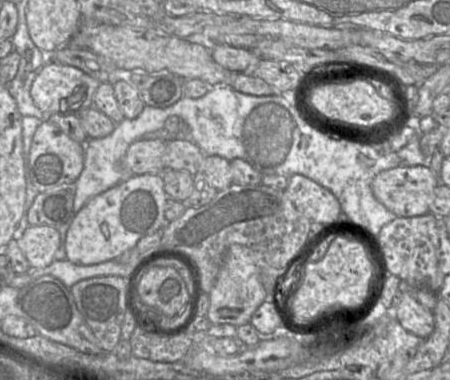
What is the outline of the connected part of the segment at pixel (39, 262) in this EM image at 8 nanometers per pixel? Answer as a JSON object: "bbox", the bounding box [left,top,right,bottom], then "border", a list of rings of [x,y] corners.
{"bbox":[18,225,60,268],"border":[[[48,225],[28,226],[18,245],[32,268],[45,268],[55,259],[60,246],[60,233]]]}

